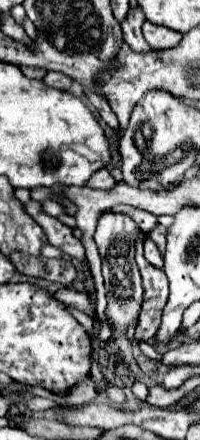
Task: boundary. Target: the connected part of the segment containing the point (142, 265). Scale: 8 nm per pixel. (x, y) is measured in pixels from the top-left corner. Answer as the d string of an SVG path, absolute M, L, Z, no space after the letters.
M142 232L138 236L136 244L136 264L140 268L142 276L142 286L144 286L144 296L142 296L142 308L138 316L138 326L136 326L136 340L150 340L156 336L160 328L160 318L162 310L168 302L168 278L164 276L164 270L152 268L142 254Z

